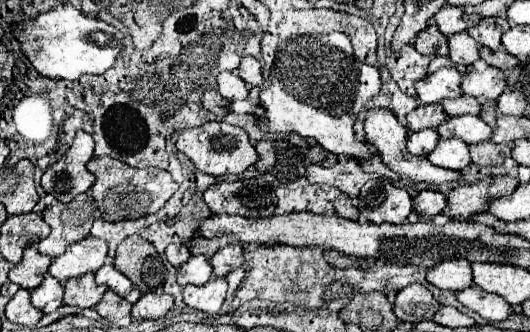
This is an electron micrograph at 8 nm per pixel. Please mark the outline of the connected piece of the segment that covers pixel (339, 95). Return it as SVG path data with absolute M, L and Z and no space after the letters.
M331 32L293 38L283 42L275 54L271 88L261 92L265 114L259 118L259 124L269 132L297 132L303 138L315 138L333 154L369 158L369 146L355 140L353 122L379 90L379 70L353 56L351 42L345 34Z

